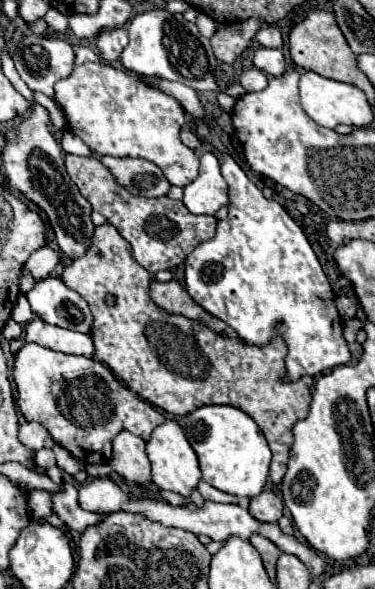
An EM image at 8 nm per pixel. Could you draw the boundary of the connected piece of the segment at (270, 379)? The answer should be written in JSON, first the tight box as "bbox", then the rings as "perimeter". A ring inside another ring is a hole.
{"bbox":[61,226,313,484],"perimeter":[[[111,226],[95,228],[87,256],[71,262],[61,280],[79,292],[95,318],[91,338],[95,356],[109,366],[119,382],[151,406],[183,416],[209,404],[227,404],[249,414],[261,428],[273,452],[269,478],[279,484],[287,472],[295,422],[307,418],[313,378],[285,382],[287,346],[273,340],[267,348],[241,344],[239,338],[223,338],[207,326],[163,312],[149,298],[151,274],[133,260],[131,244]],[[105,290],[115,296],[113,306],[105,306]]]}

